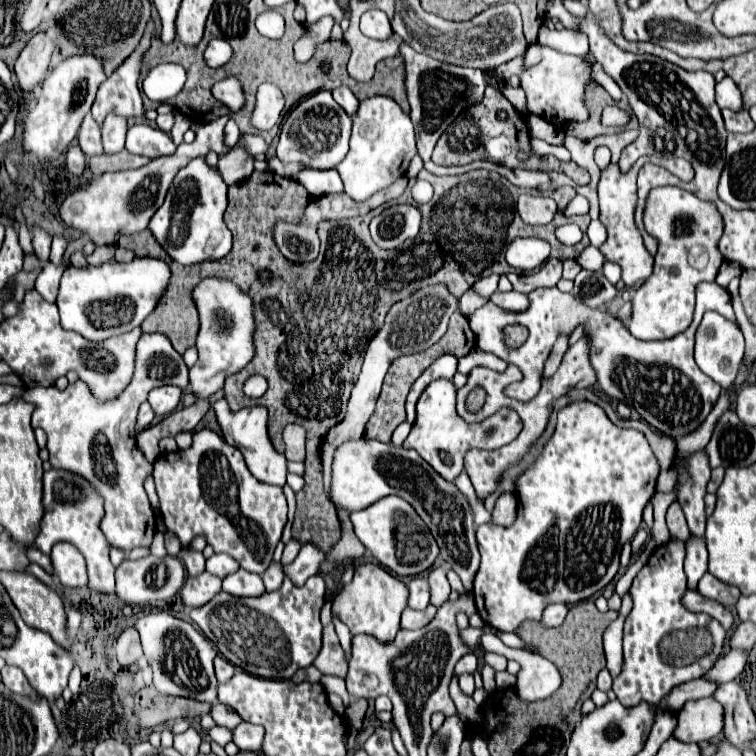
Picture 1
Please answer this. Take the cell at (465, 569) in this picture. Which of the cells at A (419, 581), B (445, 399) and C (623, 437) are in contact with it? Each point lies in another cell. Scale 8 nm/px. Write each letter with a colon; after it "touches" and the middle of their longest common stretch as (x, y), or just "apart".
A: apart
B: touches (427, 462)
C: touches (479, 557)

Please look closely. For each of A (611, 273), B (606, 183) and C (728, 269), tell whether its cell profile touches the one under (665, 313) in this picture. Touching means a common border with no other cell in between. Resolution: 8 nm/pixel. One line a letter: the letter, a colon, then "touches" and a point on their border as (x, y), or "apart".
A: apart
B: touches (652, 268)
C: touches (717, 270)

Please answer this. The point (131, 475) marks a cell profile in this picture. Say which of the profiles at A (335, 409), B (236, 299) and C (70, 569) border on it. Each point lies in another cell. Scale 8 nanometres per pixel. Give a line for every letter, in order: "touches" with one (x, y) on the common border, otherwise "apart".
A: touches (168, 339)
B: touches (189, 379)
C: apart

